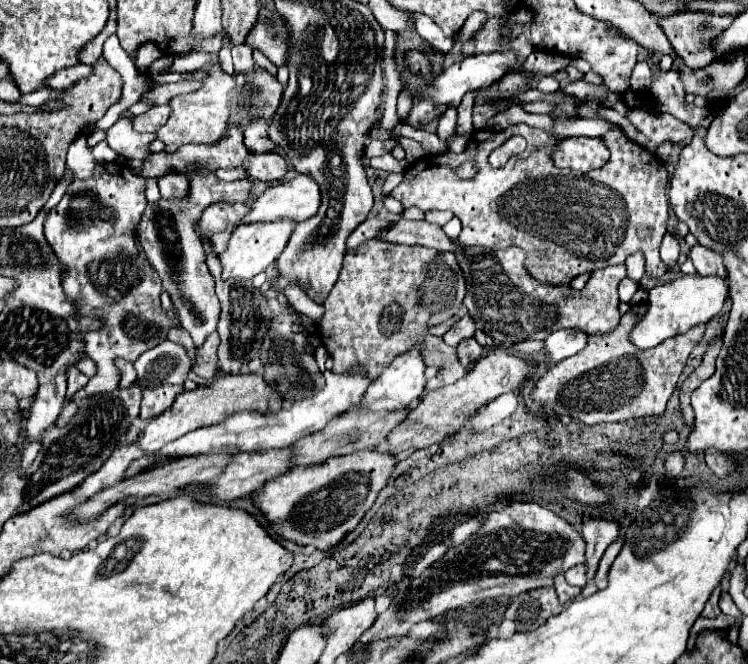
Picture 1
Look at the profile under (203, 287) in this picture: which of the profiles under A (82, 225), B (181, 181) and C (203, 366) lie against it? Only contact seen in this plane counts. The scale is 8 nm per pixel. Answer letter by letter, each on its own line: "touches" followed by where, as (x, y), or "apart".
A: touches (144, 251)
B: touches (178, 197)
C: touches (205, 339)

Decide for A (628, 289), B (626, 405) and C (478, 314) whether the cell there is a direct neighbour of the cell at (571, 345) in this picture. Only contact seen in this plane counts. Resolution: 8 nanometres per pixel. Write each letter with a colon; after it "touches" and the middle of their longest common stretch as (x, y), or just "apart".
A: apart
B: touches (573, 355)
C: touches (565, 328)

